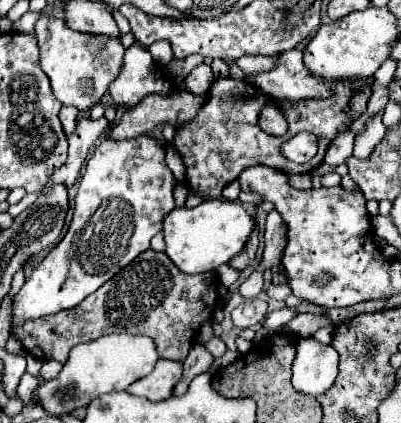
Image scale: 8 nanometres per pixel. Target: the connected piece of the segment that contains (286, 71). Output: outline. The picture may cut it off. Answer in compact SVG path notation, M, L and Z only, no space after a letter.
M297 48L287 50L279 56L275 70L249 74L247 78L277 102L297 104L301 100L325 100L333 96L335 92L327 84L305 74L301 54L303 52Z

